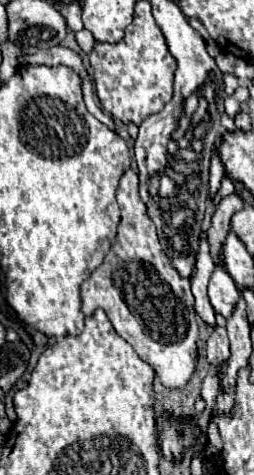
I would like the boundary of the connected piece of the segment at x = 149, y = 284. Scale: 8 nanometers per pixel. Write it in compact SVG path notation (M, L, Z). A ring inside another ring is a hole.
M127 169L125 175L121 177L119 189L117 189L117 201L119 201L119 205L121 205L121 215L123 215L123 219L121 219L121 223L119 223L119 229L117 229L117 243L115 243L115 245L111 247L111 251L107 253L103 265L101 265L99 269L95 269L95 271L91 273L91 277L81 285L81 311L83 311L85 317L91 317L97 309L103 309L103 311L107 313L109 321L113 323L115 331L135 349L135 353L137 353L145 363L149 363L149 365L153 367L155 375L161 379L161 383L163 383L165 387L169 387L169 389L183 387L183 385L189 381L189 377L193 375L195 365L197 365L197 345L195 345L195 343L197 343L197 337L199 337L199 335L197 335L197 313L195 313L195 299L193 299L193 293L191 293L191 283L189 283L187 277L181 277L181 273L171 265L171 257L165 255L165 251L163 251L163 247L161 247L161 243L159 243L159 237L157 237L157 227L155 227L155 223L151 221L151 217L147 215L147 207L145 207L145 203L143 203L141 197L139 197L139 175L137 175L133 169Z

